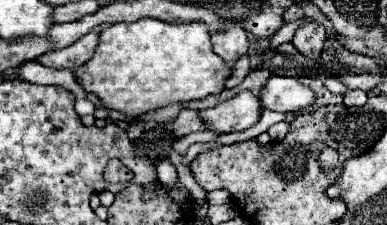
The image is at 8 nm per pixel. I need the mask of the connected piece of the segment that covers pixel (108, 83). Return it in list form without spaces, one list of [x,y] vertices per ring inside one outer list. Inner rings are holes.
[[[144,17],[134,23],[118,23],[106,27],[100,33],[100,43],[94,57],[80,65],[74,75],[82,87],[90,93],[96,93],[108,109],[118,109],[130,117],[138,117],[172,103],[186,103],[222,93],[226,79],[232,75],[232,69],[228,69],[226,63],[214,53],[206,23],[162,23],[160,19]]]

